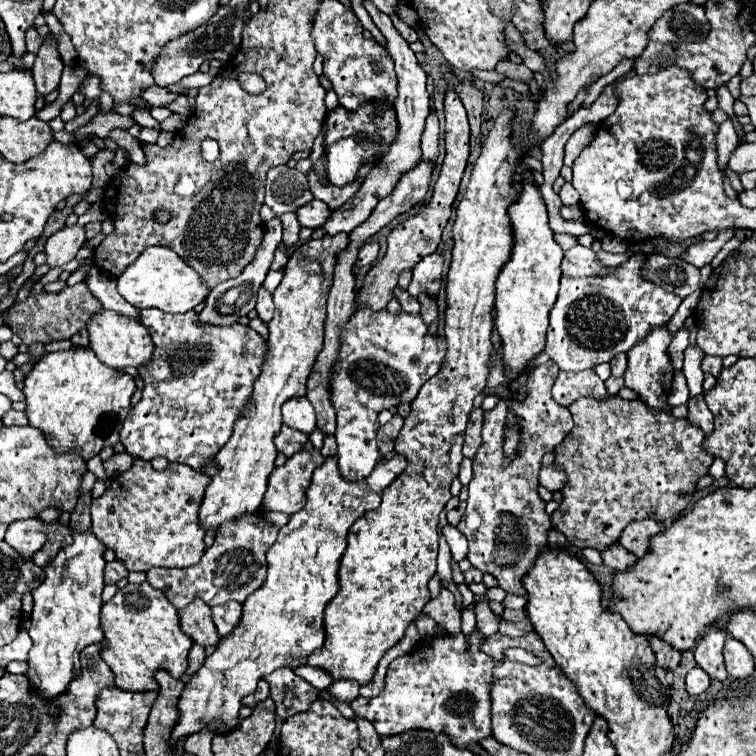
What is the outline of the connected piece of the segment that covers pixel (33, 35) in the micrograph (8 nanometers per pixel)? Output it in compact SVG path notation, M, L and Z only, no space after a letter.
M28 28L28 32L26 32L26 52L36 54L40 50L40 46L42 46L42 38L36 32L36 28Z

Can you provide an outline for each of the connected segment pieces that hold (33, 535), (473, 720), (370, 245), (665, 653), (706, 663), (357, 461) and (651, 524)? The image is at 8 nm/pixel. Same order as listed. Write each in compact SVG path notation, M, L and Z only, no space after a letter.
M40 518L30 520L16 520L6 530L6 542L16 548L24 558L30 558L34 552L38 552L44 546L46 540L46 528L50 524Z
M474 628L470 636L464 636L464 632L434 636L432 644L424 644L424 646L420 644L410 654L404 654L390 662L388 674L386 674L386 686L380 692L380 696L356 698L350 706L356 712L356 716L370 720L380 736L398 734L410 728L426 728L432 732L446 732L460 748L464 748L470 742L480 742L488 738L492 732L490 690L494 686L494 674L492 674L494 658L480 650L484 642L486 642L486 636L478 628Z
M366 242L362 248L360 248L360 252L358 252L358 266L368 266L368 264L372 264L376 258L378 258L378 250L380 250L380 244L378 242Z
M650 638L654 656L656 656L656 664L664 670L676 670L680 666L680 654L676 650L672 650L666 642L658 640L658 638Z
M710 628L706 636L698 642L694 654L696 654L696 664L712 678L718 682L724 682L728 678L728 672L724 668L722 660L722 650L724 650L724 640L726 632Z
M356 310L350 322L342 332L342 348L340 358L332 376L332 404L338 416L336 424L336 442L338 442L338 468L342 476L348 480L366 478L374 464L380 460L380 452L376 446L376 430L378 430L378 412L384 408L396 408L400 402L412 402L420 390L420 386L438 374L440 364L444 360L446 344L444 338L436 338L428 332L424 320L418 314L400 312L396 316L382 310L382 314L370 310Z
M638 520L632 522L624 528L622 536L620 536L620 544L630 550L634 556L644 556L644 552L648 552L648 540L650 536L660 532L660 524L656 520Z

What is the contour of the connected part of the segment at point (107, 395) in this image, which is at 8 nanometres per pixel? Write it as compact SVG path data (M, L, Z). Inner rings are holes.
M72 346L68 350L44 354L24 380L30 426L40 428L56 452L74 450L82 454L84 460L98 454L102 446L114 446L118 442L134 392L134 378L100 362L88 346ZM88 444L96 444L96 450L90 450Z

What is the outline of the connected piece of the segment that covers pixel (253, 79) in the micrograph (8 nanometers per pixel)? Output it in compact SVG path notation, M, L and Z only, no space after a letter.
M240 74L238 80L240 80L242 88L244 88L246 92L250 92L250 94L260 94L260 92L266 88L264 80L262 80L258 74Z

